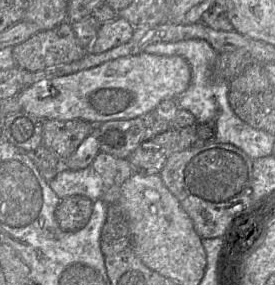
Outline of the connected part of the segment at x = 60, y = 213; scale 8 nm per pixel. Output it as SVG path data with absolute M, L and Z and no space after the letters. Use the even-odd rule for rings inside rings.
M71 195L61 199L55 209L55 218L61 230L75 232L88 223L93 201L83 195Z

